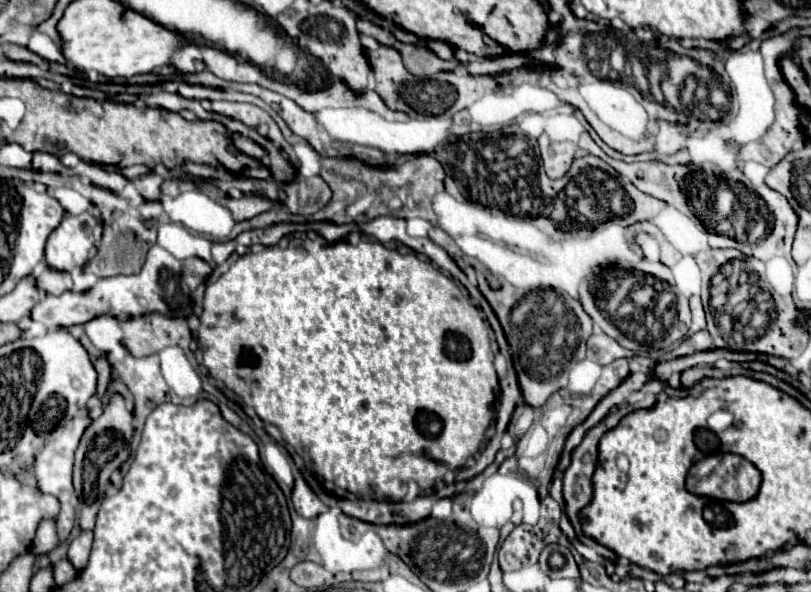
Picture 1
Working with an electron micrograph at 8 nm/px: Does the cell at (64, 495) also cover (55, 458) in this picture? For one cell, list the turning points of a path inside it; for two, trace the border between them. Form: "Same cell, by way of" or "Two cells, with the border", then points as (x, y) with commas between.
Same cell, by way of (61, 477)

